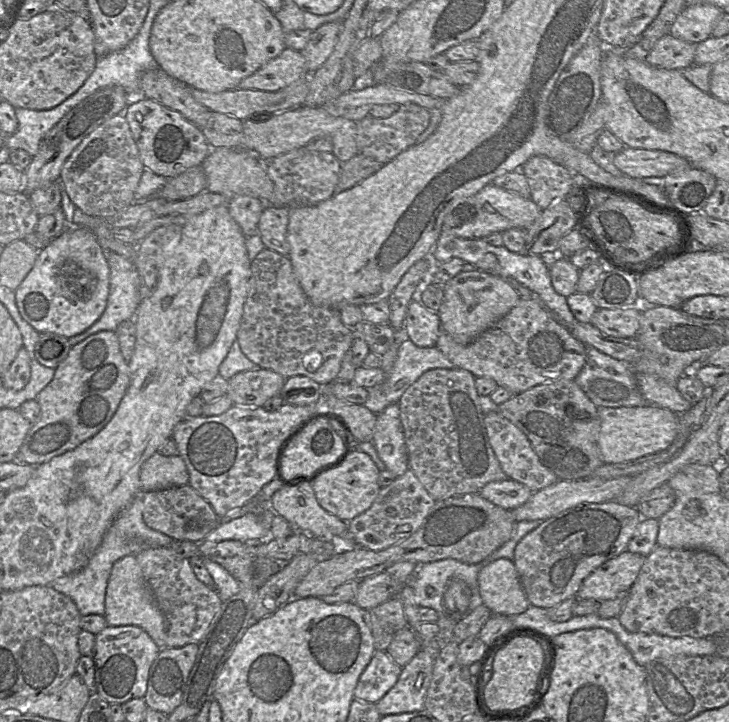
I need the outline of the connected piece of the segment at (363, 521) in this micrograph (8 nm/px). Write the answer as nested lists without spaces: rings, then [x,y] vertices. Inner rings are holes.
[[[408,469],[402,476],[397,477],[390,485],[382,487],[373,504],[362,514],[348,522],[348,533],[355,545],[372,550],[384,550],[415,533],[423,524],[435,500],[427,492],[411,469]]]

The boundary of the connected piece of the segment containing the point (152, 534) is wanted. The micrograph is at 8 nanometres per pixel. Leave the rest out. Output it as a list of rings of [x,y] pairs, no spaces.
[[[141,491],[118,516],[105,534],[101,545],[84,568],[60,577],[50,584],[56,591],[71,598],[82,616],[90,614],[104,616],[106,589],[112,567],[116,561],[125,556],[137,555],[150,548],[170,546],[175,542],[170,536],[150,529],[145,524],[142,516],[143,497],[144,492]]]

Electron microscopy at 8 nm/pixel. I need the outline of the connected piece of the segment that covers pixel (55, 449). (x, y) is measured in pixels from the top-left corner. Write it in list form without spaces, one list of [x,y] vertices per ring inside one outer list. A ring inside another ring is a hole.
[[[100,331],[71,346],[51,382],[37,395],[41,414],[28,431],[15,461],[40,465],[75,449],[98,433],[117,410],[130,384],[130,370],[114,331]]]

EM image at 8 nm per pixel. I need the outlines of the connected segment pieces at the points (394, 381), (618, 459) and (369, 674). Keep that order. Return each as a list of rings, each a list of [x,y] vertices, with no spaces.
[[[410,339],[403,340],[393,367],[384,380],[366,388],[368,397],[363,404],[379,414],[388,405],[398,403],[400,397],[424,372],[435,369],[454,369],[456,366],[436,347],[419,347]]]
[[[598,407],[600,419],[599,448],[604,463],[623,463],[668,448],[679,431],[679,414],[659,407]]]
[[[376,650],[370,663],[360,675],[354,699],[376,704],[396,684],[402,668],[385,651]]]

